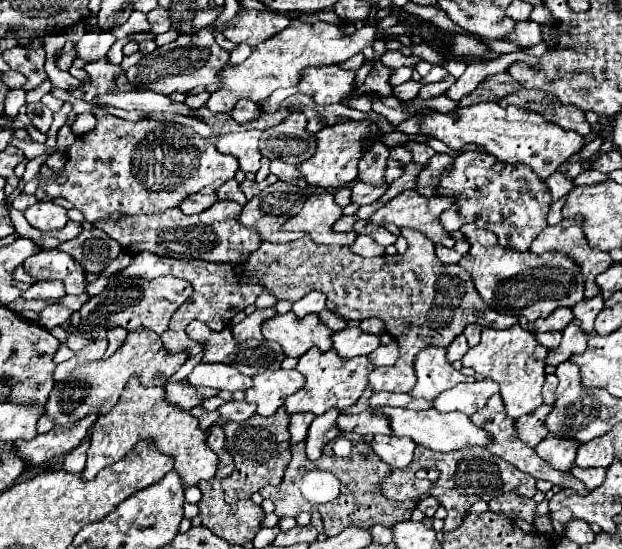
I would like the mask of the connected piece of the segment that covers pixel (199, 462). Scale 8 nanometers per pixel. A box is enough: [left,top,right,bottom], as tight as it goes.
[83,375,219,485]

